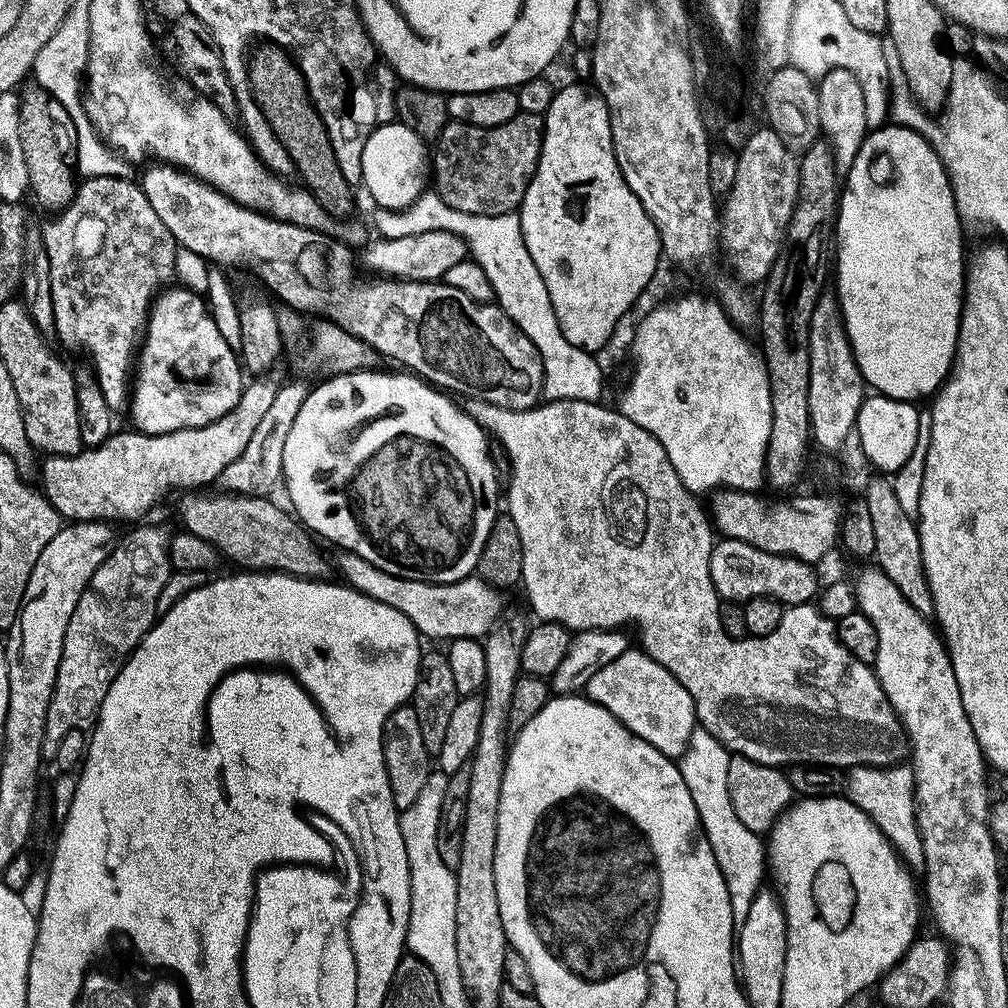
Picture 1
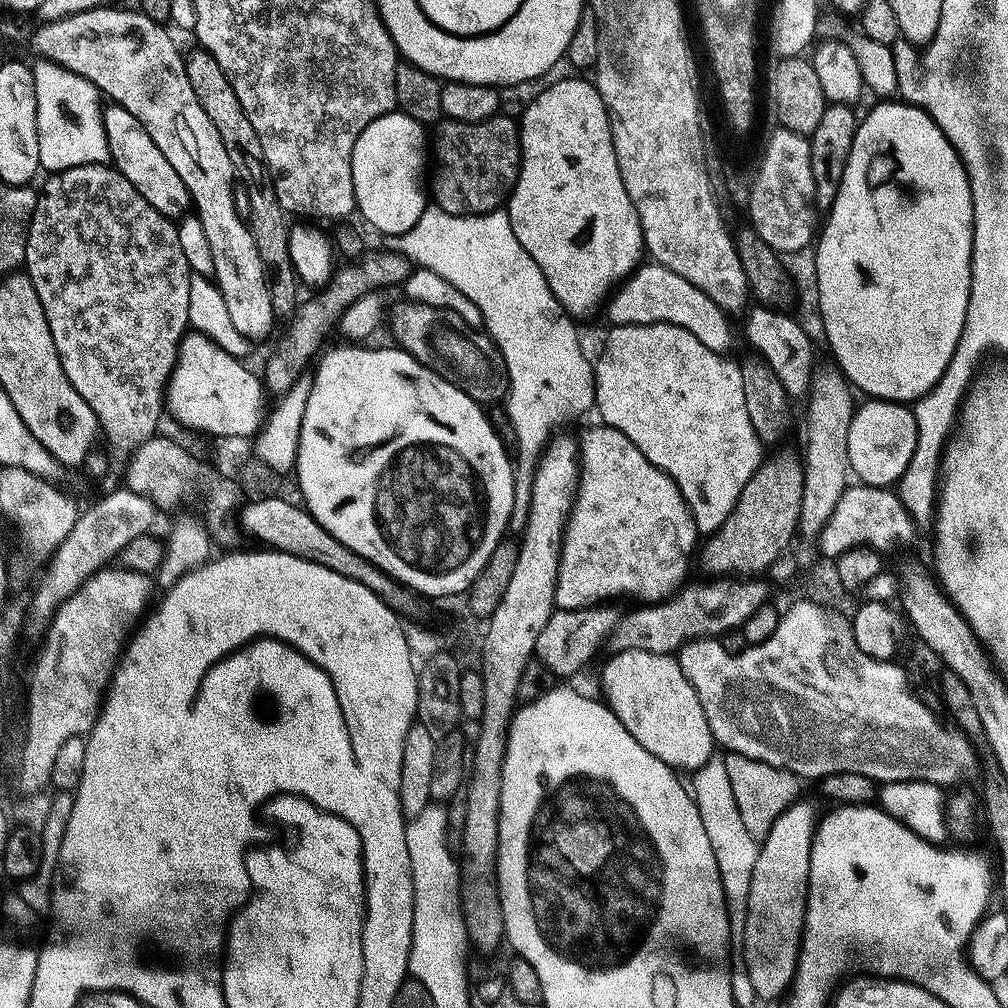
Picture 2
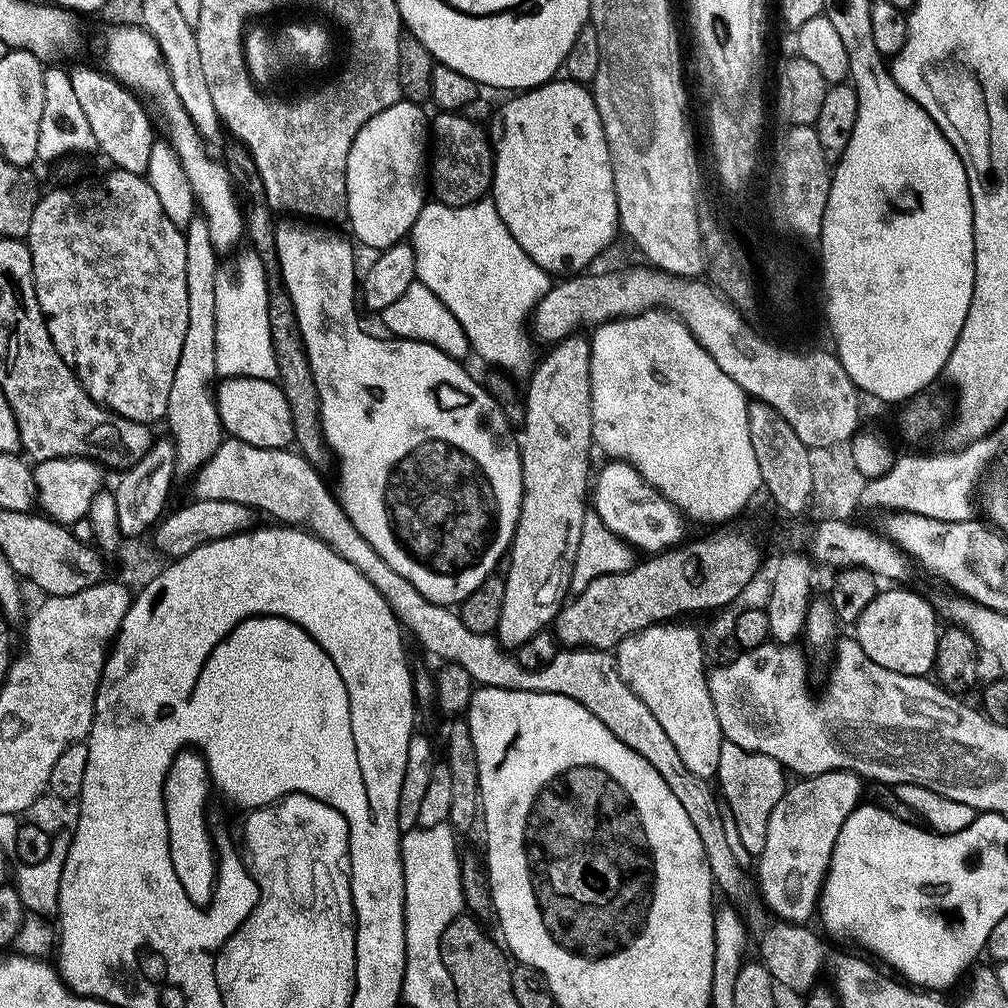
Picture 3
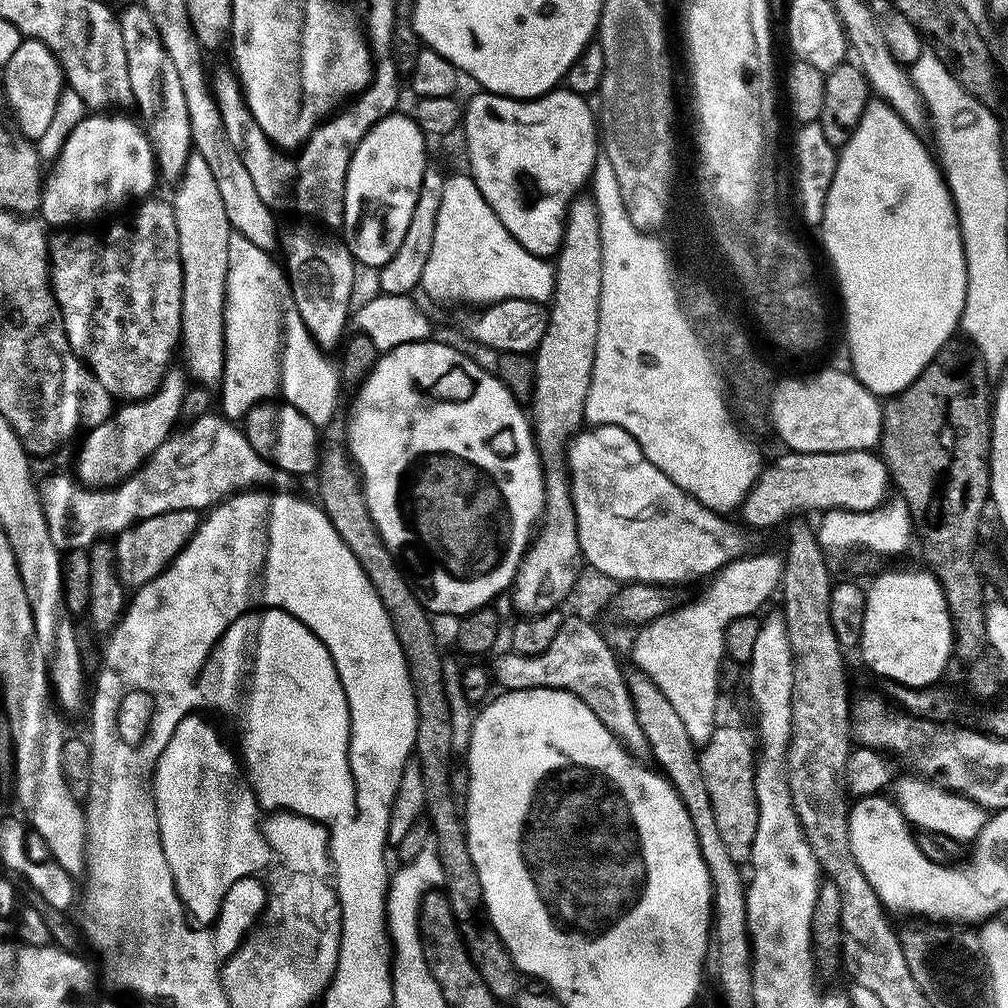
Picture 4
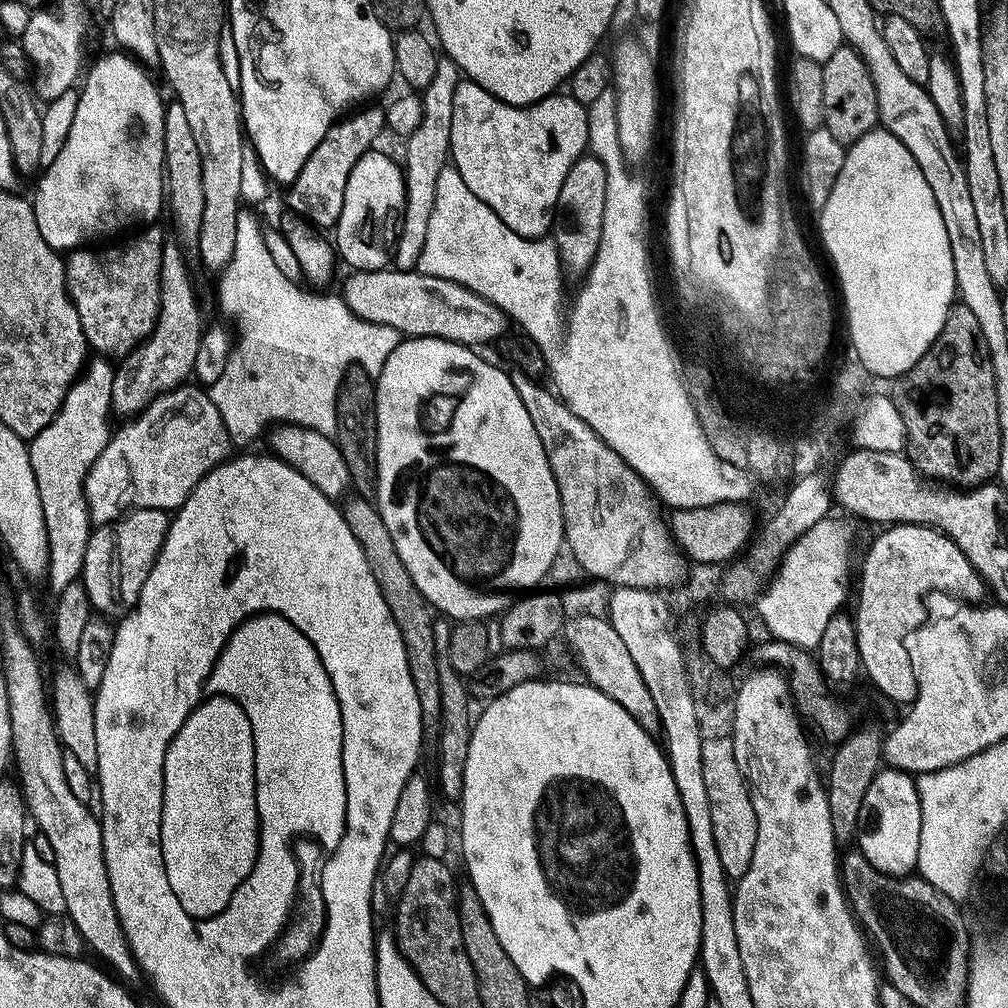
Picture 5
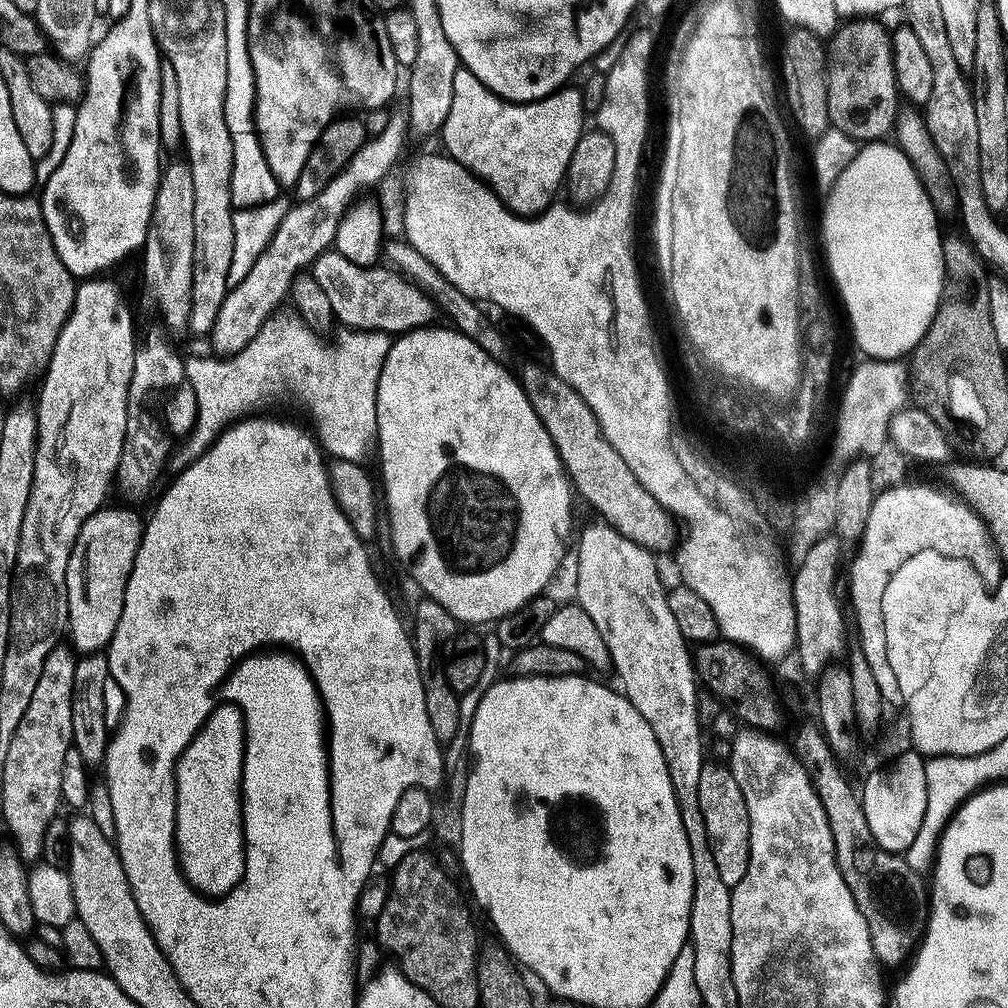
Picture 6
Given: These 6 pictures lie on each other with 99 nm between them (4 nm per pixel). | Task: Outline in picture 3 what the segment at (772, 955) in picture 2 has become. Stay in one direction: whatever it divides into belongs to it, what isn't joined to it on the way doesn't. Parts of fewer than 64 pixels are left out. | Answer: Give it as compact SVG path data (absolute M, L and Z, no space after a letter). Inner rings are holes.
M827 772L795 782L793 788L791 785L785 791L782 802L774 806L774 814L770 814L770 834L766 834L766 850L759 856L758 864L765 906L777 916L777 921L804 926L811 916L813 919L817 915L838 834L861 807L866 784L855 772Z

